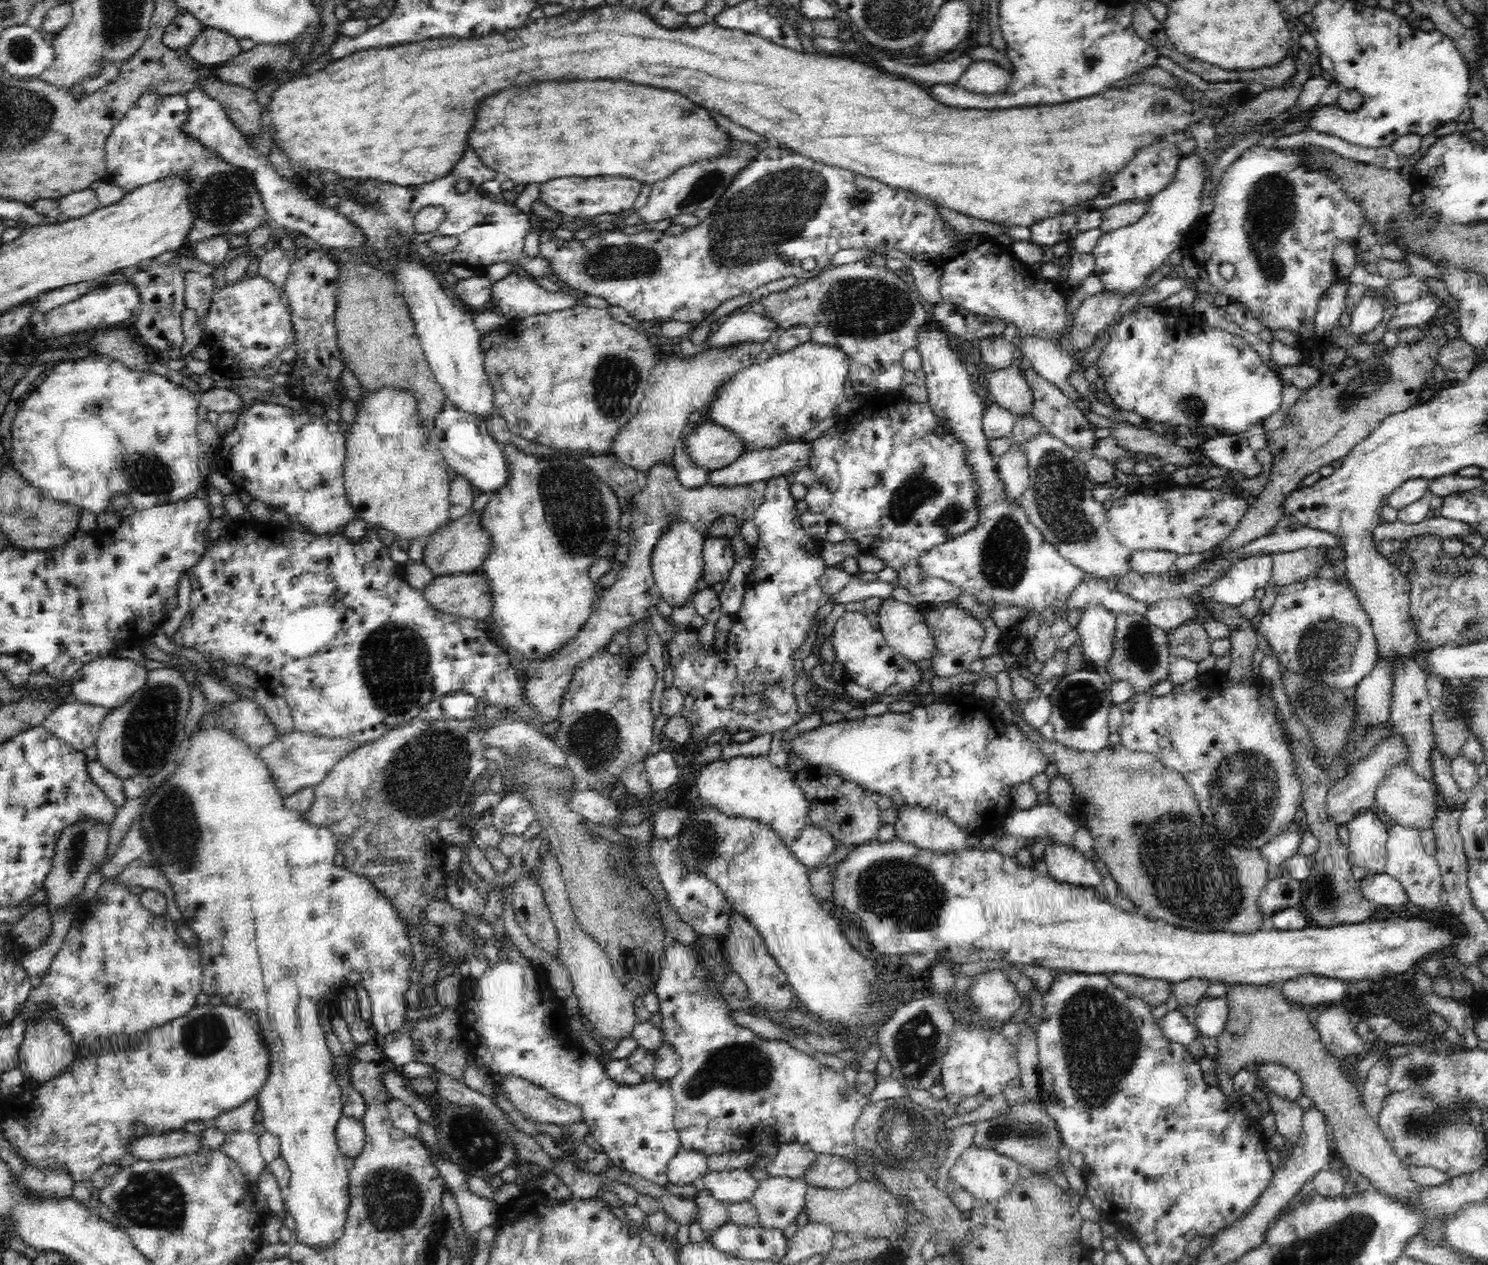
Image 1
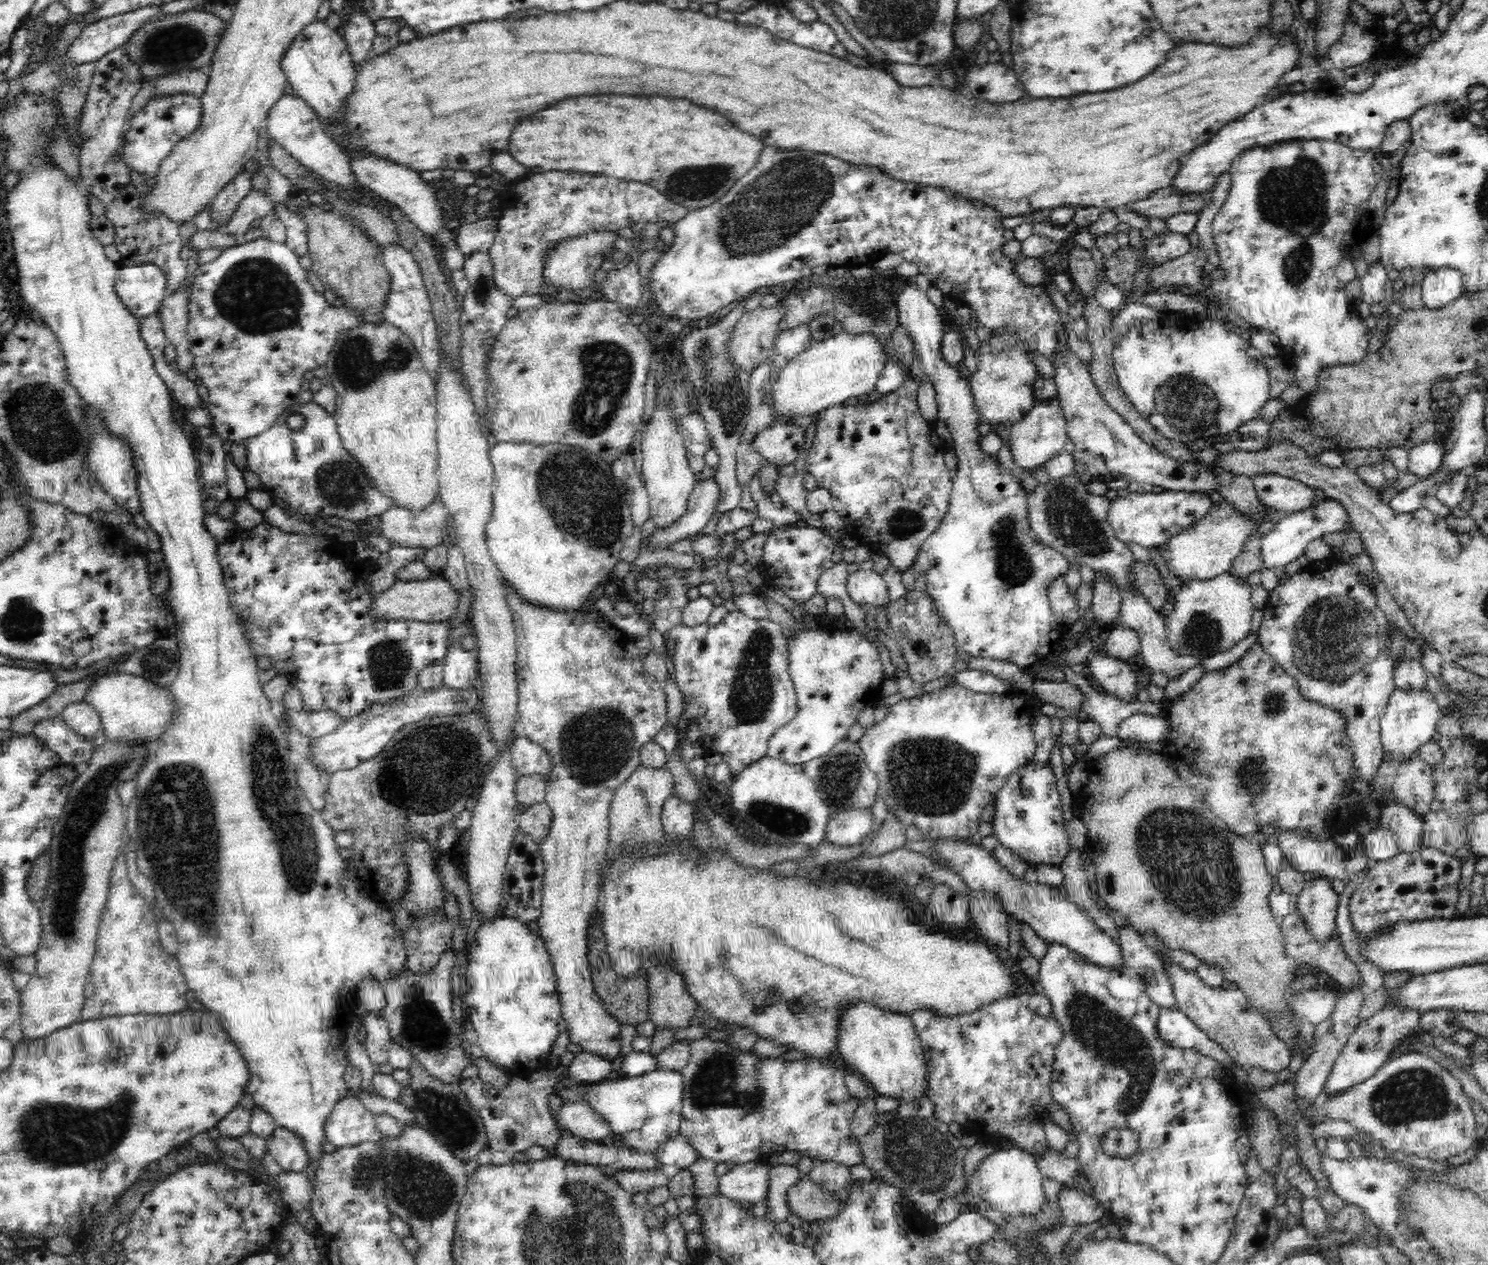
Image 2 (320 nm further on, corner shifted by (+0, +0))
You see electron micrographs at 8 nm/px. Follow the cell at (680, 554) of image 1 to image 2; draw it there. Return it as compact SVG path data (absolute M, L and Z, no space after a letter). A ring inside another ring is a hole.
M656 405L641 438L643 452L641 476L649 494L649 511L659 531L670 529L686 514L690 493L697 483L696 475L688 464L680 432L678 422L667 420L667 414Z

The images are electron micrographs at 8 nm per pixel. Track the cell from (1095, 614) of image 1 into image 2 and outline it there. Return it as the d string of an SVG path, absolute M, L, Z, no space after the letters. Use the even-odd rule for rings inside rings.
M1097 650L1090 653L1085 664L1106 694L1126 702L1137 698L1138 678L1126 660L1114 658L1108 651Z

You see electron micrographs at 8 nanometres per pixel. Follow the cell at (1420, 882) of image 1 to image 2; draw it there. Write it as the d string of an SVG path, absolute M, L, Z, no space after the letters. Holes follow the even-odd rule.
M1383 806L1380 828L1392 831L1398 839L1400 852L1411 853L1423 846L1423 819L1404 806Z

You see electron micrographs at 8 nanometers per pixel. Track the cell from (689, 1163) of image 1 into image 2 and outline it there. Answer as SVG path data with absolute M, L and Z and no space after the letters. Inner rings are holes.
M680 1134L672 1140L666 1141L654 1153L664 1168L674 1171L687 1169L699 1157L694 1148L691 1148Z

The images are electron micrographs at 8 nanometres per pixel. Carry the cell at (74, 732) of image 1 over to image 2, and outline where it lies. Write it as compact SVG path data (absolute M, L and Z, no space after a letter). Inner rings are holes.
M85 700L69 704L60 714L68 729L82 739L92 741L102 729L100 715Z

